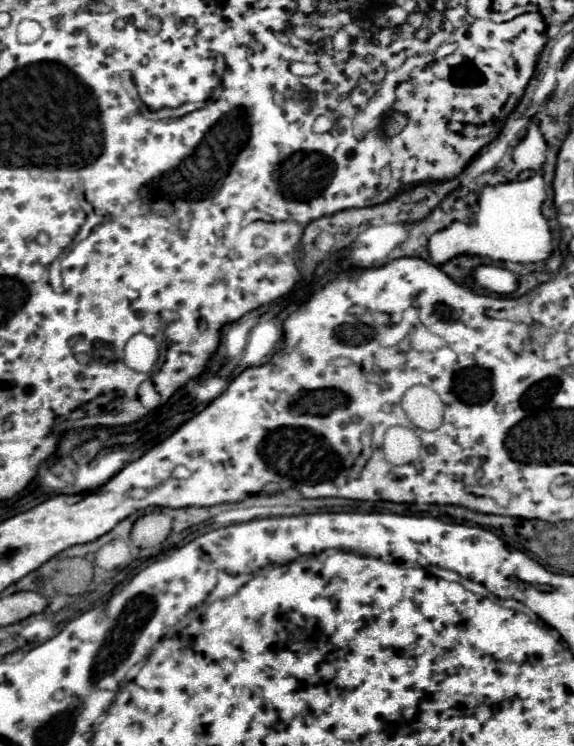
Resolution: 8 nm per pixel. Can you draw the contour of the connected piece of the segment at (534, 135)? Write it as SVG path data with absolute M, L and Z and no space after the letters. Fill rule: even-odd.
M532 120L526 138L514 150L514 172L520 174L522 170L540 170L546 160L546 142L538 124Z

